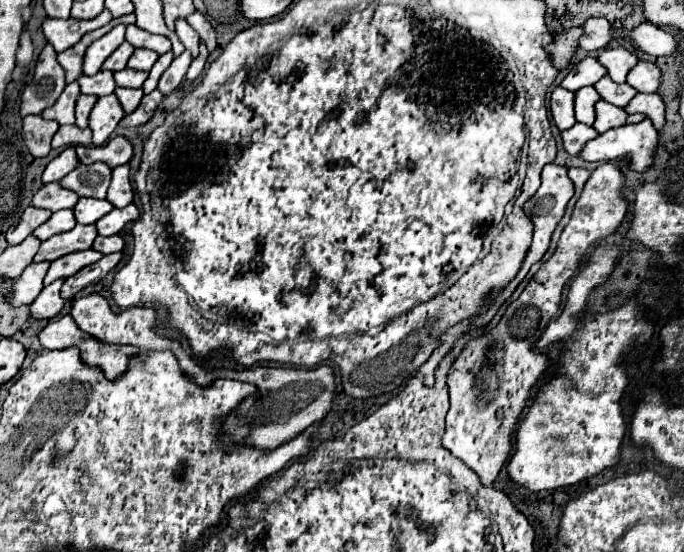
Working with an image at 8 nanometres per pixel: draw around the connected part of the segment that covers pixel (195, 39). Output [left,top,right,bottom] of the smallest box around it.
[176,19,200,57]

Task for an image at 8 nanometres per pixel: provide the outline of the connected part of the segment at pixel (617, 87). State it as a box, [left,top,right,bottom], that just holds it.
[594,77,638,107]

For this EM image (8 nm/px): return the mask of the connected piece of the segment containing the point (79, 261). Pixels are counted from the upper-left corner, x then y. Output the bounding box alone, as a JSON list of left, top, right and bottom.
[44,249,104,285]

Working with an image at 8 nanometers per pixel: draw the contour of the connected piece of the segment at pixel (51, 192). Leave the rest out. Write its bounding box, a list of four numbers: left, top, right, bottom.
[32,183,78,211]

